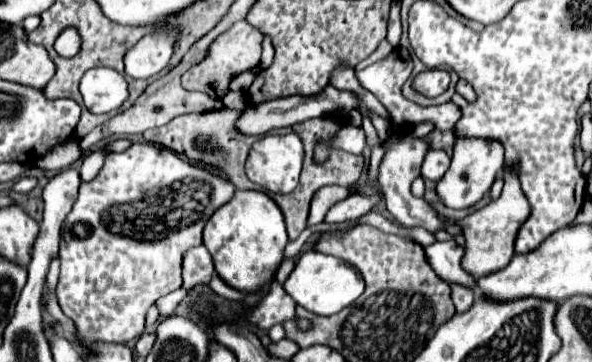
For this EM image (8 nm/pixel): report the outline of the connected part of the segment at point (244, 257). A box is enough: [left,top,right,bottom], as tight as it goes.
[204,191,288,291]

